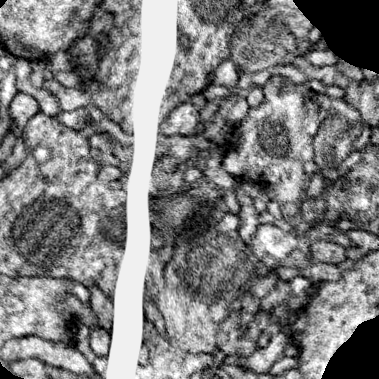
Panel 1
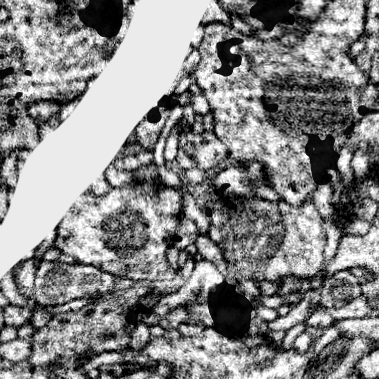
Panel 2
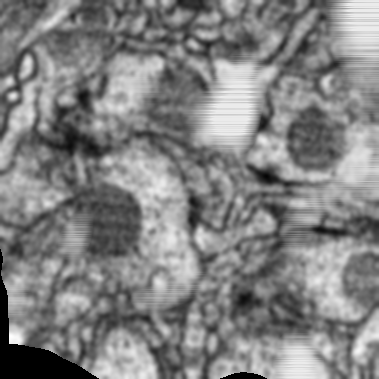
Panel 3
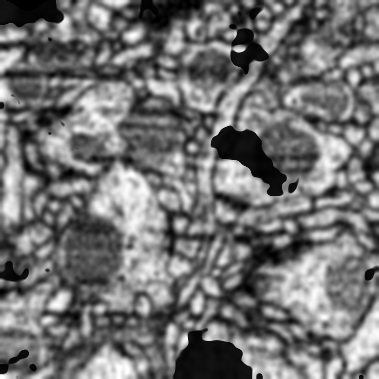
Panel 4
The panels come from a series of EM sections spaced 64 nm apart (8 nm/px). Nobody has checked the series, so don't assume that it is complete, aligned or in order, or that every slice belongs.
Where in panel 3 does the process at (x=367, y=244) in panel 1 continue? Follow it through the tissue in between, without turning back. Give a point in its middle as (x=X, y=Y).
(x=303, y=1)

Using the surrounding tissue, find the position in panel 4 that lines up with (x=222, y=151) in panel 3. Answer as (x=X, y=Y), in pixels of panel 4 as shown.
(x=195, y=176)

